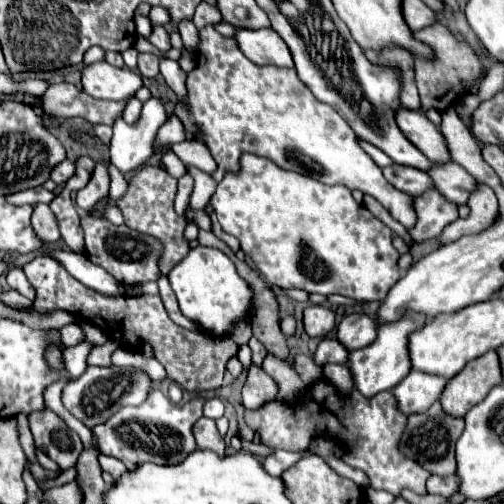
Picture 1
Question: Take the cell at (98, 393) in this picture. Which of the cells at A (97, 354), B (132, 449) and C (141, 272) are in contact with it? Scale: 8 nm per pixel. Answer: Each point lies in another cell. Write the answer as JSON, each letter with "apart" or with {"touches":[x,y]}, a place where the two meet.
{"A":{"touches":[100,366]},"B":{"touches":[122,408]},"C":"apart"}

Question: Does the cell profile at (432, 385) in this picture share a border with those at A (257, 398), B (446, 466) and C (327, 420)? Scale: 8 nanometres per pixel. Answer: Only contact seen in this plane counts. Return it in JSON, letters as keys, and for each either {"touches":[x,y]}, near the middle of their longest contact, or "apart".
{"A":"apart","B":{"touches":[424,410]},"C":{"touches":[398,404]}}

